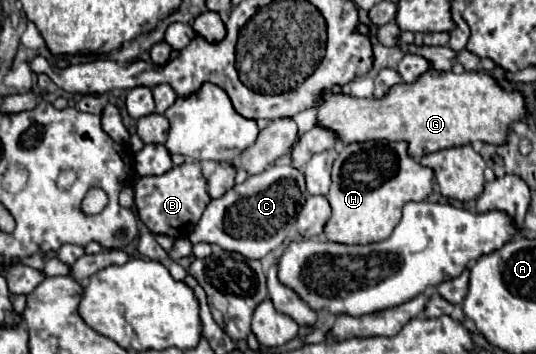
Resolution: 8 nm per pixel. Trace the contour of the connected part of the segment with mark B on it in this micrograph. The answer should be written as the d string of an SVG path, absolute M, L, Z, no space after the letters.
M184 161L178 167L172 167L168 173L160 177L142 177L134 185L136 207L142 223L156 235L168 237L188 237L202 217L206 205L210 203L210 195L206 189L206 179L202 175L198 161Z

